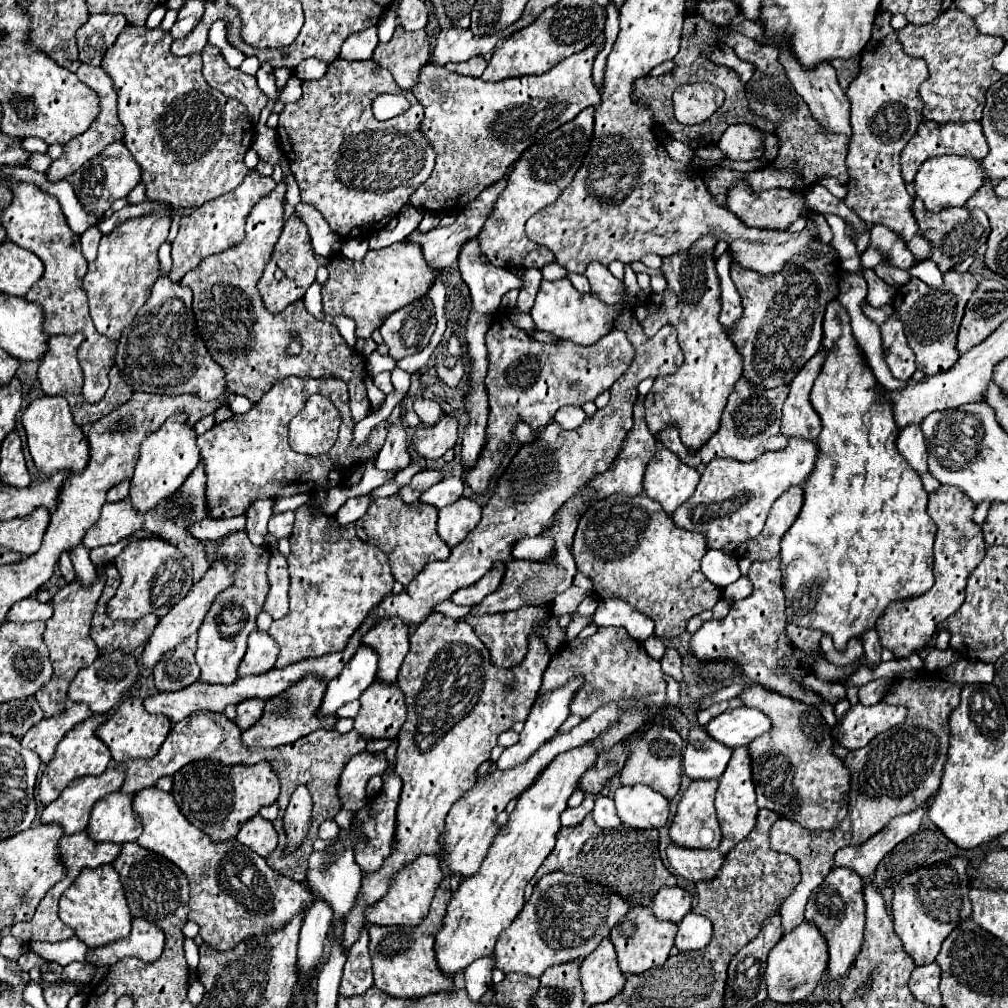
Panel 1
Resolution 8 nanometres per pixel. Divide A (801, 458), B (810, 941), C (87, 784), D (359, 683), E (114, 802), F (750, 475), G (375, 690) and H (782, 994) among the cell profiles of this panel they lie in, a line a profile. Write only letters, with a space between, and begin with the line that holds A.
A F
B H
C
D
E
G

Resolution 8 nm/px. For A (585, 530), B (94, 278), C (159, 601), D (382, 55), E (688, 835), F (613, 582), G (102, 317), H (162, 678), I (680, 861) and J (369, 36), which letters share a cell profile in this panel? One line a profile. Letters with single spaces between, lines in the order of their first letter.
A F
B G
C
D
E
H
I
J

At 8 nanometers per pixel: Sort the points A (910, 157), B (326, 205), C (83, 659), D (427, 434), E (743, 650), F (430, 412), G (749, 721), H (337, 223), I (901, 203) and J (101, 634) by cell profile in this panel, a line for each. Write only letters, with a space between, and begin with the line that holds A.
A
B H
C
D
E
F
G
I
J

